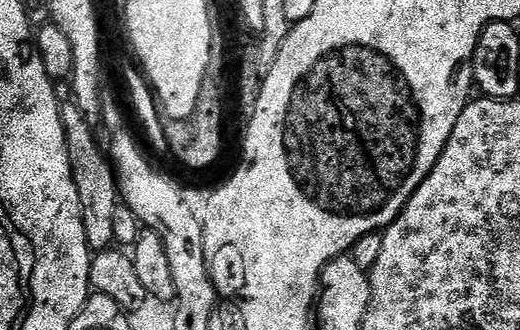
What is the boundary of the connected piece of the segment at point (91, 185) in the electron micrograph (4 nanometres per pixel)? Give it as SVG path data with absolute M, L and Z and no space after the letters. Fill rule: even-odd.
M61 103L61 120L65 126L67 153L71 161L71 173L75 181L75 189L79 189L79 205L83 213L83 229L87 233L87 241L94 252L108 251L115 243L115 209L119 206L119 188L117 172L112 162L93 136L94 128L83 117L76 103Z

